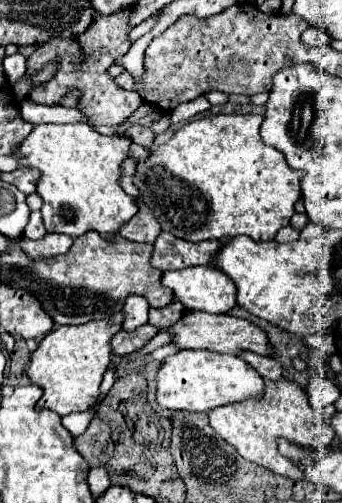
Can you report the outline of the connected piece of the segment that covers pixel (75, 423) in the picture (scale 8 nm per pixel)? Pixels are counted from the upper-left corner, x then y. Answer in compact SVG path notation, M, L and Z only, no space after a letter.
M84 411L84 413L70 413L70 415L64 415L62 417L62 425L74 435L82 435L88 425L90 425L90 419L92 419L92 411Z

